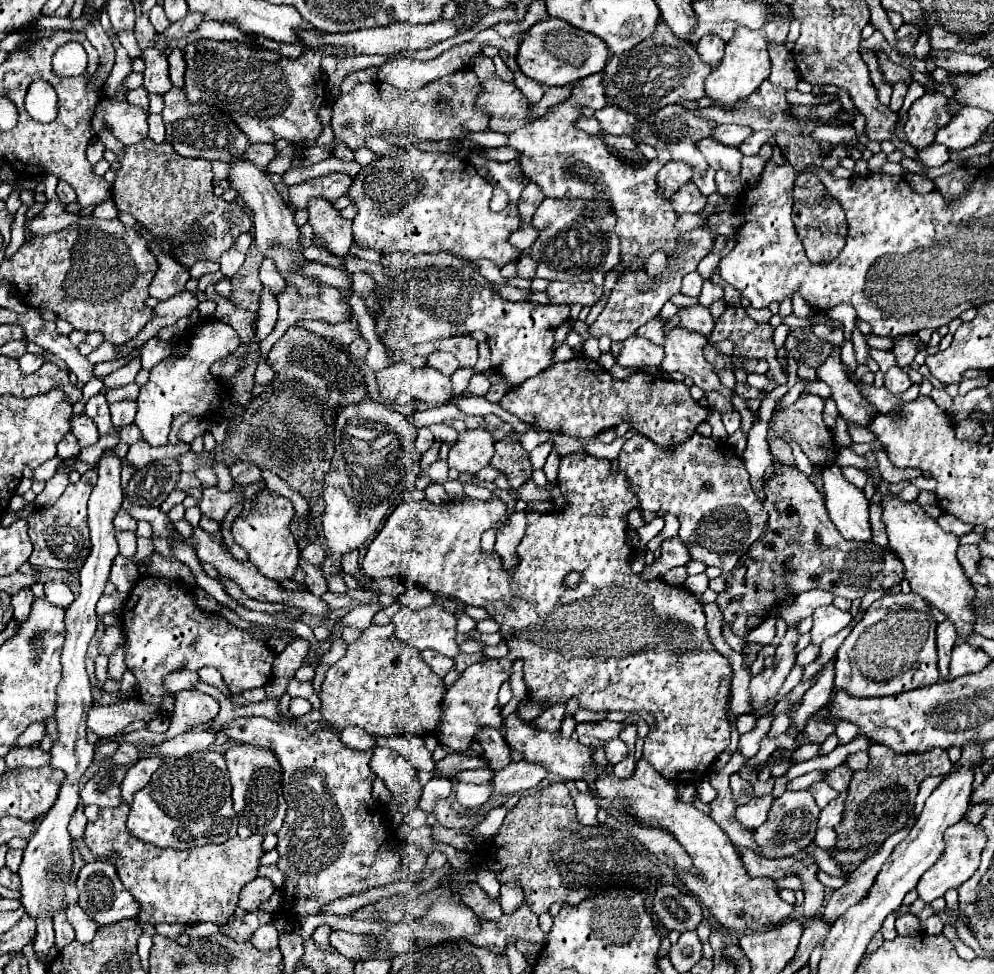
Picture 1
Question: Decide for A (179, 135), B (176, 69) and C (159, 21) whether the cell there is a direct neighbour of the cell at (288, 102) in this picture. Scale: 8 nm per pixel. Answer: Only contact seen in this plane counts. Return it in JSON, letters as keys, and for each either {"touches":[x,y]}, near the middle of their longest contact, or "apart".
{"A":{"touches":[219,109]},"B":{"touches":[184,69]},"C":"apart"}

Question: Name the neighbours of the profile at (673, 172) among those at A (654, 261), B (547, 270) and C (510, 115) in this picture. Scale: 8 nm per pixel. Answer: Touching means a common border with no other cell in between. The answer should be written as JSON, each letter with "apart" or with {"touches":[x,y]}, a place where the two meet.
{"A":"apart","B":"apart","C":{"touches":[656,176]}}

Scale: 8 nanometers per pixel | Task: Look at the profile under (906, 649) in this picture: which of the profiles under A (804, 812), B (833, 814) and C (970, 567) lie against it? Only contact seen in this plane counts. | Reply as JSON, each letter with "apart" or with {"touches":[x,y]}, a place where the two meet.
{"A":"apart","B":"apart","C":"apart"}

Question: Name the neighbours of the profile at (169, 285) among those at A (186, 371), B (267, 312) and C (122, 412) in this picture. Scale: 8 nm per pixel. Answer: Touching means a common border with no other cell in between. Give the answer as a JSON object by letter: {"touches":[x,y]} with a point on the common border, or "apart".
{"A":"apart","B":"apart","C":"apart"}

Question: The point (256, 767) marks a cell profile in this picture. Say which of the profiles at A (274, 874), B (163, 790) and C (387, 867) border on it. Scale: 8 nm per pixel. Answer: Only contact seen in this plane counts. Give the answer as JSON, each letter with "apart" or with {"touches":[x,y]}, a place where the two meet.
{"A":"apart","B":{"touches":[231,794]},"C":{"touches":[280,775]}}

